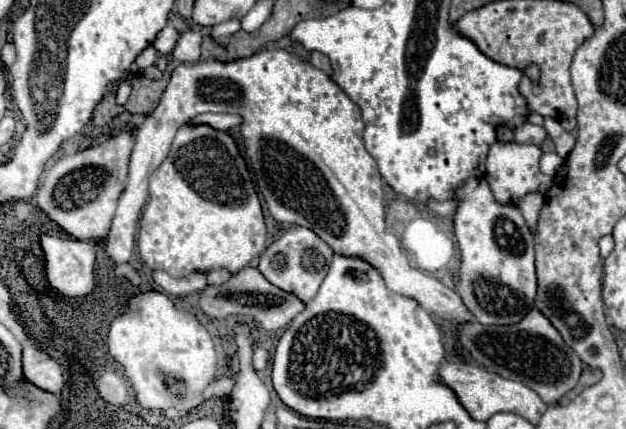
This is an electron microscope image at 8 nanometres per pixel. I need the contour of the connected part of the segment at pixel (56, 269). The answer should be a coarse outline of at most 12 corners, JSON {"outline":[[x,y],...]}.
{"outline":[[41,234],[49,286],[65,302],[95,288],[95,244]]}

